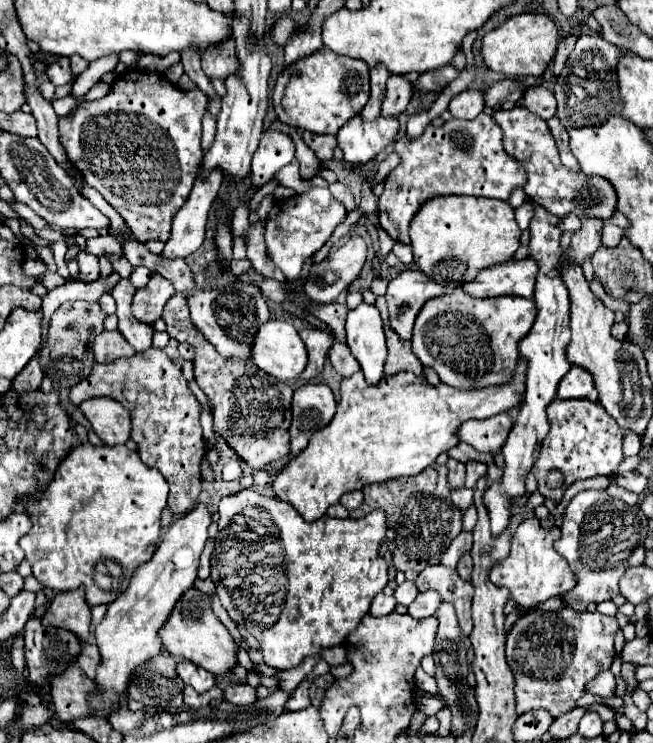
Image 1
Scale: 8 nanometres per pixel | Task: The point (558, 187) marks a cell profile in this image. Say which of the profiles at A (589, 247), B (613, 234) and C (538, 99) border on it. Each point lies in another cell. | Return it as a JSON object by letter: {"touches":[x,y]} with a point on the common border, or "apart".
{"A":{"touches":[593,217]},"B":{"touches":[611,216]},"C":{"touches":[532,112]}}

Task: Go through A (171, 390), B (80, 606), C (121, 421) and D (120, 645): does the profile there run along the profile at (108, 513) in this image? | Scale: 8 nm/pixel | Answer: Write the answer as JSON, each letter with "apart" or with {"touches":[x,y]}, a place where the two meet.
{"A":{"touches":[160,473]},"B":{"touches":[75,589]},"C":{"touches":[113,445]},"D":{"touches":[143,563]}}

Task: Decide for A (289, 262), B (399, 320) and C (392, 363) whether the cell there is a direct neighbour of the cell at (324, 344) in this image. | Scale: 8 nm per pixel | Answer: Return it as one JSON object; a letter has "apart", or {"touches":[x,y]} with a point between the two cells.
{"A":"apart","B":"apart","C":"apart"}

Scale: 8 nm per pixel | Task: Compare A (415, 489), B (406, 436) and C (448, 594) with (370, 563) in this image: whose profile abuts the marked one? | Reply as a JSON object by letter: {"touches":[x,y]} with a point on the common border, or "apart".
{"A":{"touches":[370,512]},"B":{"touches":[297,511]},"C":"apart"}

